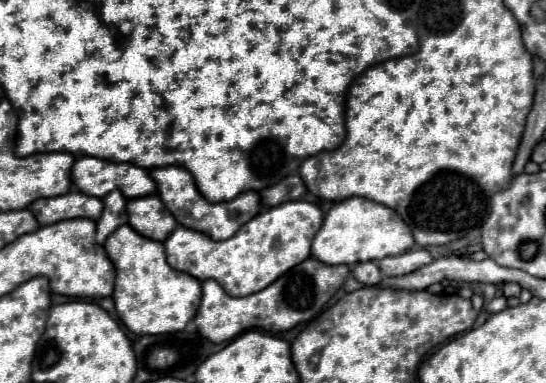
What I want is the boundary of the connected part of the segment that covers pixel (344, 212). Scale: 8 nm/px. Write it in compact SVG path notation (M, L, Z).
M349 197L331 207L325 215L323 227L313 239L311 255L327 265L355 265L359 261L377 261L389 255L399 255L415 245L411 229L401 215L381 203L363 197Z

